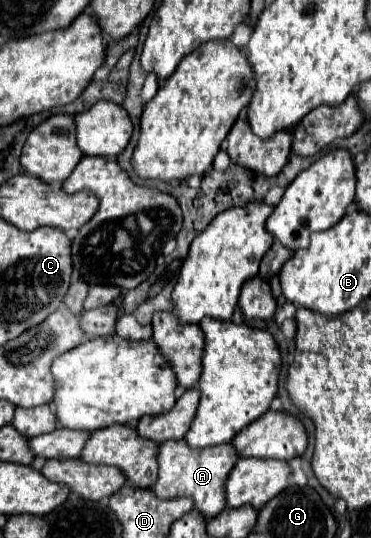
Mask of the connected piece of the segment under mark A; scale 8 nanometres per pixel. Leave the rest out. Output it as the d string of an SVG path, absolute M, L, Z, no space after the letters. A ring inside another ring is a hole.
M183 440L179 442L165 442L159 446L157 454L159 462L159 474L157 482L153 484L153 492L161 500L173 500L177 498L191 498L195 502L195 510L205 516L205 520L217 516L223 506L223 478L231 472L231 466L235 466L235 450L231 450L231 444L227 446L215 446L215 450L203 450L203 454L195 454L195 450L187 450L183 446Z

